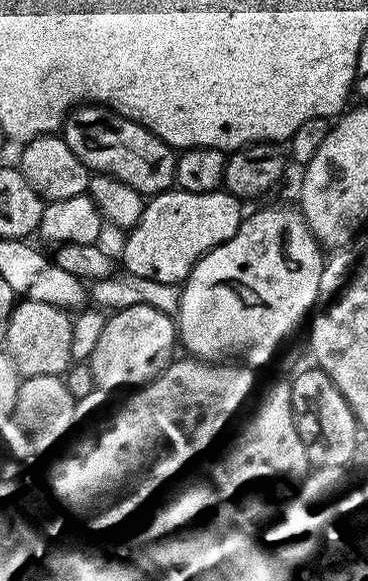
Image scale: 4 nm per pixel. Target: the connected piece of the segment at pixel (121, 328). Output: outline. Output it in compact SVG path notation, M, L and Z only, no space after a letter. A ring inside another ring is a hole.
M135 303L123 307L125 309L117 317L112 315L107 318L90 362L97 386L115 397L137 393L153 385L166 371L178 348L177 330L157 309Z

